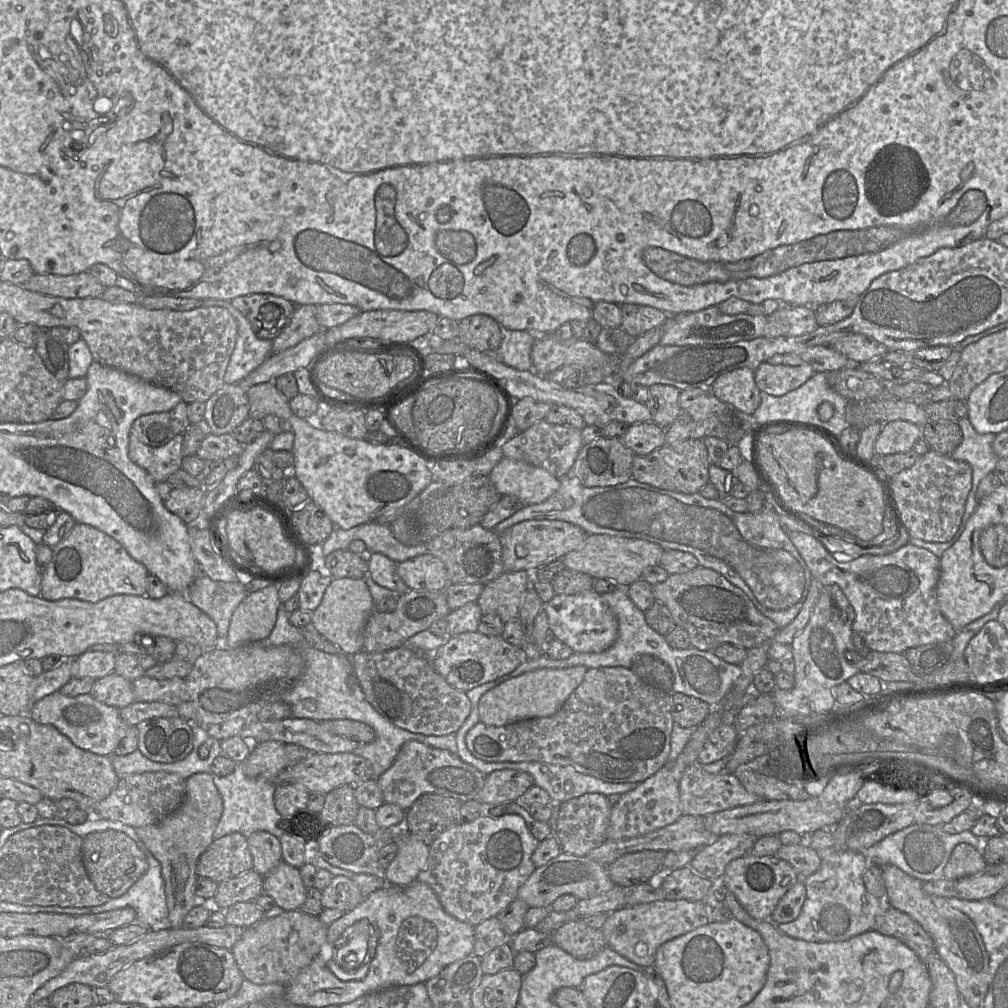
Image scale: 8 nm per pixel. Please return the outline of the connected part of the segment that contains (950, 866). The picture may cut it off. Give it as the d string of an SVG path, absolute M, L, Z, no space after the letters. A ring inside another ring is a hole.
M967 843L958 844L944 867L945 879L958 879L984 870L987 863L980 851Z

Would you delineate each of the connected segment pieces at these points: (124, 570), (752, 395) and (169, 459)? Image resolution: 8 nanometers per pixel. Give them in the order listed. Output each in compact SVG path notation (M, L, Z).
M76 523L70 533L60 541L56 546L52 548L52 558L42 572L42 582L41 582L41 590L40 596L48 601L56 601L64 598L74 598L79 599L82 601L88 601L92 603L97 603L107 597L118 595L118 594L129 594L129 595L137 595L137 596L144 596L146 595L148 589L148 576L149 572L147 568L141 564L140 562L136 561L126 550L125 548L117 542L111 536L105 534L104 532L90 526L87 524Z
M747 367L721 374L711 385L710 391L738 414L753 415L761 402L754 371Z
M130 432L129 458L146 470L156 483L166 479L179 470L182 464L183 435L175 435L168 443L160 447L150 447L139 441Z

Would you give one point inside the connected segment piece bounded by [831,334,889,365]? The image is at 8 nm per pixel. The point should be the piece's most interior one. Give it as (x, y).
(858, 348)

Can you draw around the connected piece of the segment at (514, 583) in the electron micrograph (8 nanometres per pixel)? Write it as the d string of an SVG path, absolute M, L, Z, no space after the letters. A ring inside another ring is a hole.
M526 570L503 572L484 585L476 602L481 608L482 615L496 613L505 623L518 617L527 588Z

